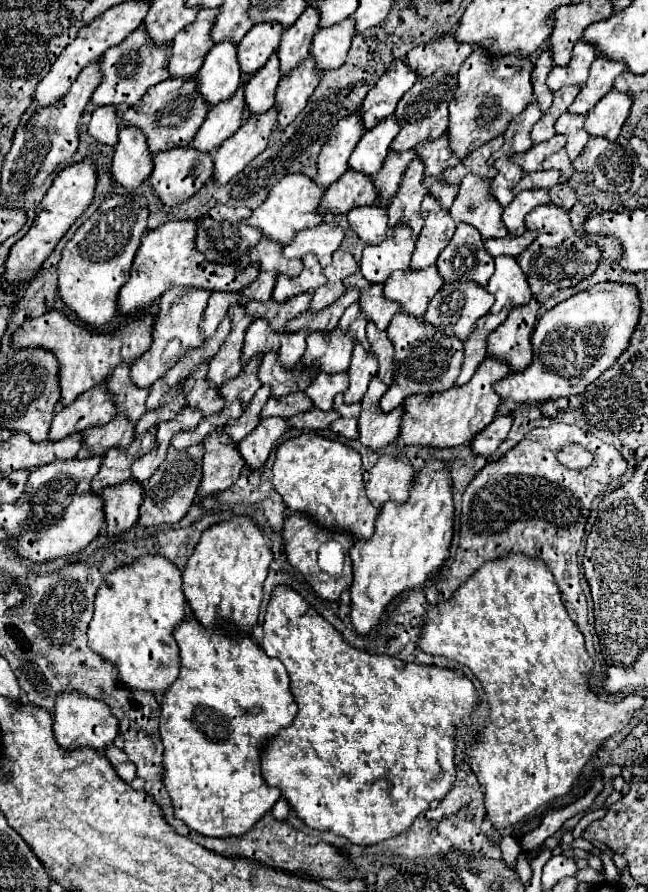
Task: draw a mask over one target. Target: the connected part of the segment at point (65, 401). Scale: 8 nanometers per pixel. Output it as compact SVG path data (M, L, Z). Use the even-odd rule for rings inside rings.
M48 311L36 319L28 319L16 333L14 333L14 347L44 347L52 351L60 361L60 389L62 399L60 405L70 405L80 393L106 383L118 363L134 363L144 351L150 347L150 333L152 333L152 315L136 317L134 321L122 325L116 331L96 333L84 325L76 325L62 311ZM126 357L126 359L124 359Z

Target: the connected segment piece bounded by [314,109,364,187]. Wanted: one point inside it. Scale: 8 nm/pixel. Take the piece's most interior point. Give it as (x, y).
(333, 160)

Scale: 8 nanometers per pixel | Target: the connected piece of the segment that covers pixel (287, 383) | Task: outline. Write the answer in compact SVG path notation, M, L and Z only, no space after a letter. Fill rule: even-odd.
M268 351L262 357L258 377L264 385L272 387L274 397L282 397L282 395L288 395L288 393L294 393L298 389L308 387L308 383L312 383L312 379L316 377L316 373L318 373L316 365L306 367L306 369L296 369L296 365L282 367L278 361L278 353Z

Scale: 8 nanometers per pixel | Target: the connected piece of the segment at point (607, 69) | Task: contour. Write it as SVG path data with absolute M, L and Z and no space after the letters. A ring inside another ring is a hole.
M598 57L590 67L590 77L578 97L574 99L572 107L568 111L576 115L586 115L614 85L614 79L624 73L628 67L624 63L612 63L612 59Z

